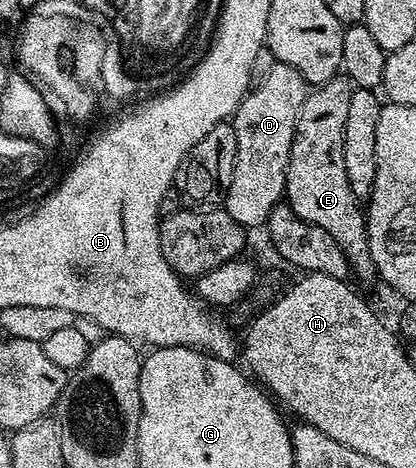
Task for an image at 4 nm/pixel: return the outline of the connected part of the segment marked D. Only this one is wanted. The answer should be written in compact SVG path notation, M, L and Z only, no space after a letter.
M274 62L272 69L268 69L268 77L259 87L253 88L242 98L242 103L232 116L232 126L236 133L236 165L232 173L232 181L226 190L224 210L230 214L232 221L247 229L261 228L266 218L272 213L274 207L283 202L286 194L286 170L288 169L288 157L292 149L292 137L296 133L296 121L300 117L300 109L304 105L308 94L308 84L292 65L284 65Z

